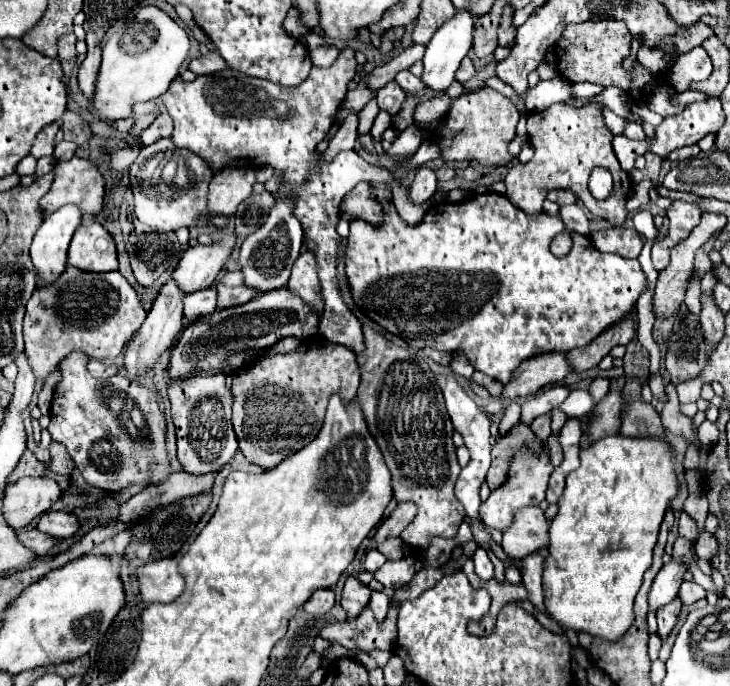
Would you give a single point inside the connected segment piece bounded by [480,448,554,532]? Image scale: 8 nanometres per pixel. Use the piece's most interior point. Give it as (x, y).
(526, 486)

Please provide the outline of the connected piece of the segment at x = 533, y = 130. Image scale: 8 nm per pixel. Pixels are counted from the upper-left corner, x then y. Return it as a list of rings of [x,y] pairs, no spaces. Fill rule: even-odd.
[[[553,104],[544,112],[528,114],[526,130],[530,136],[530,144],[534,146],[534,156],[528,164],[512,166],[504,180],[506,196],[516,208],[526,214],[540,214],[542,202],[546,200],[546,194],[550,190],[572,190],[594,216],[608,220],[612,226],[624,224],[628,216],[626,200],[632,188],[632,180],[628,172],[620,170],[620,164],[610,144],[612,134],[604,126],[602,114],[596,104],[588,104],[581,108],[568,104]],[[596,166],[608,168],[614,176],[614,194],[604,202],[594,200],[588,192],[588,176]]]

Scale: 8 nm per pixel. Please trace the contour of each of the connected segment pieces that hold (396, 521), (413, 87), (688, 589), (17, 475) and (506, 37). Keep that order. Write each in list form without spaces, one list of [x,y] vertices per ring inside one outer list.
[[[406,502],[406,504],[398,504],[394,508],[394,512],[386,518],[386,522],[378,528],[374,540],[376,542],[384,542],[388,538],[398,538],[400,532],[408,526],[408,522],[414,518],[416,514],[416,506],[412,506],[412,502]]]
[[[409,69],[400,71],[396,75],[395,81],[398,82],[398,84],[400,84],[400,86],[409,93],[417,93],[427,89],[421,79],[414,76]]]
[[[688,580],[688,582],[682,582],[678,596],[680,596],[682,604],[694,604],[696,600],[704,598],[704,590],[700,590],[700,586],[696,582]]]
[[[26,450],[24,456],[20,458],[20,462],[18,462],[18,466],[16,466],[14,474],[12,474],[12,478],[10,478],[8,482],[14,484],[14,482],[18,482],[24,474],[44,474],[44,470],[46,470],[46,466],[44,466],[42,462],[38,462],[32,452]]]
[[[504,10],[504,18],[498,28],[498,44],[500,46],[512,46],[516,38],[516,30],[512,28],[512,10]]]

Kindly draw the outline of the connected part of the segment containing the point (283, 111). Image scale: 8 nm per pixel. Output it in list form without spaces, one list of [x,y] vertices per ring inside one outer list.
[[[344,48],[330,68],[314,66],[300,86],[284,88],[236,70],[224,70],[220,74],[198,76],[194,82],[174,80],[160,100],[174,120],[172,142],[178,148],[198,154],[214,172],[224,168],[240,168],[248,162],[250,168],[270,164],[272,168],[282,170],[284,182],[277,194],[281,198],[294,196],[294,216],[302,222],[302,228],[308,234],[308,248],[312,248],[320,258],[320,284],[324,286],[326,302],[324,318],[320,318],[320,334],[326,340],[344,344],[358,354],[360,346],[364,346],[362,324],[342,300],[336,278],[336,258],[342,240],[336,232],[336,224],[340,220],[340,202],[362,180],[388,182],[392,184],[394,206],[400,218],[410,226],[416,226],[424,218],[430,202],[424,202],[426,206],[412,206],[408,202],[408,188],[398,184],[394,172],[368,164],[354,150],[340,152],[340,156],[336,156],[330,164],[318,164],[316,146],[332,128],[334,116],[348,92],[348,82],[356,74],[356,66],[354,50]]]

